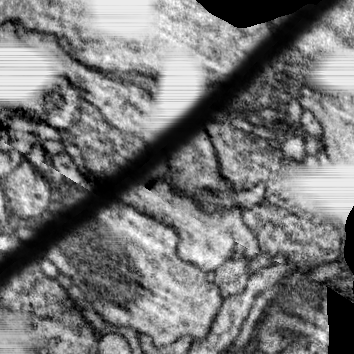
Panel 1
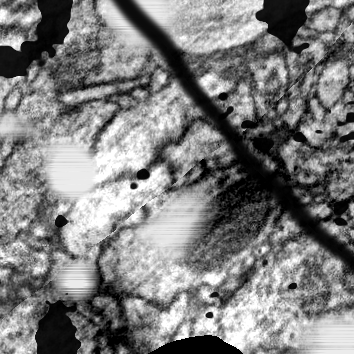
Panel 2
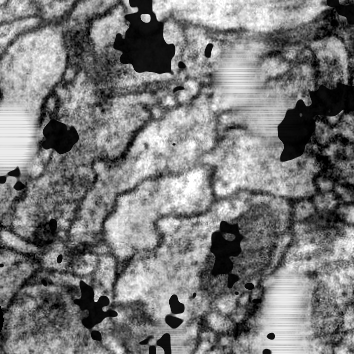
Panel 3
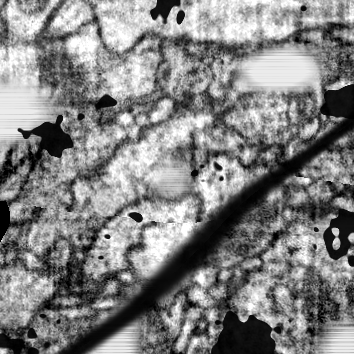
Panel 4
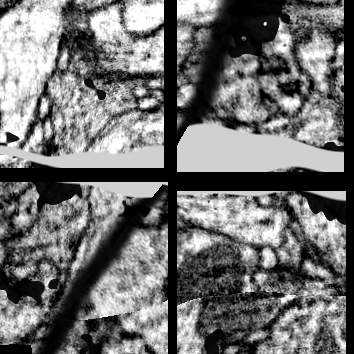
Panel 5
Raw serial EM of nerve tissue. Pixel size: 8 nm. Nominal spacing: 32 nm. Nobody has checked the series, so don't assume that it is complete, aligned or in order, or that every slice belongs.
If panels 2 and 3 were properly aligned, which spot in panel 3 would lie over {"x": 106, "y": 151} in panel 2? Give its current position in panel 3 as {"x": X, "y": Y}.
{"x": 141, "y": 156}

